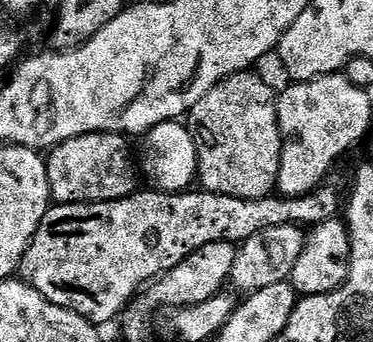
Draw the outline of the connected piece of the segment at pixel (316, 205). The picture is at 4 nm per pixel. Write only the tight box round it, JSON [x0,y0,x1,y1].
[20,185,344,325]

